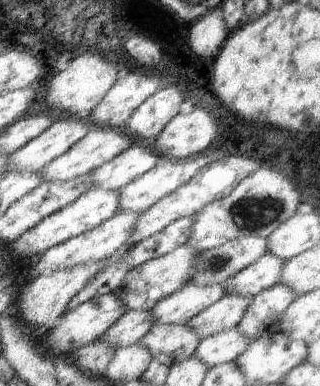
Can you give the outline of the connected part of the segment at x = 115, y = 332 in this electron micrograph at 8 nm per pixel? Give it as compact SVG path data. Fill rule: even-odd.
M127 310L99 338L110 343L115 350L121 347L128 347L139 343L147 332L149 332L150 326L153 323L155 322L153 322L150 312Z

